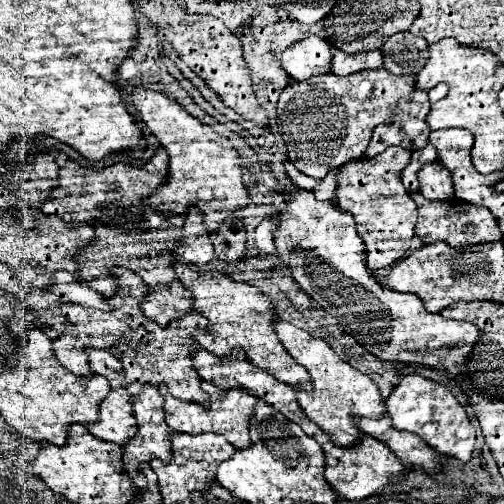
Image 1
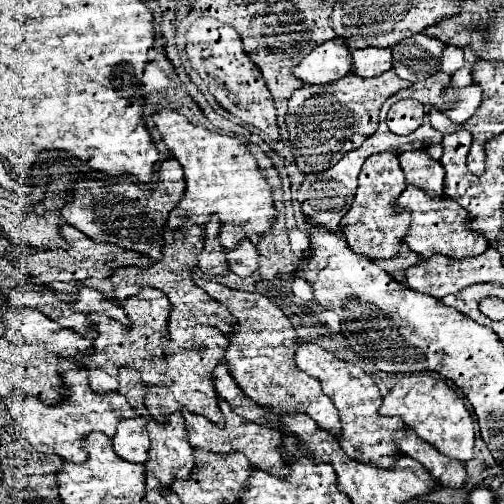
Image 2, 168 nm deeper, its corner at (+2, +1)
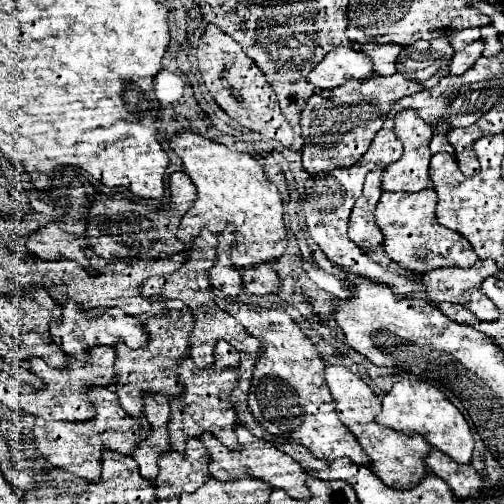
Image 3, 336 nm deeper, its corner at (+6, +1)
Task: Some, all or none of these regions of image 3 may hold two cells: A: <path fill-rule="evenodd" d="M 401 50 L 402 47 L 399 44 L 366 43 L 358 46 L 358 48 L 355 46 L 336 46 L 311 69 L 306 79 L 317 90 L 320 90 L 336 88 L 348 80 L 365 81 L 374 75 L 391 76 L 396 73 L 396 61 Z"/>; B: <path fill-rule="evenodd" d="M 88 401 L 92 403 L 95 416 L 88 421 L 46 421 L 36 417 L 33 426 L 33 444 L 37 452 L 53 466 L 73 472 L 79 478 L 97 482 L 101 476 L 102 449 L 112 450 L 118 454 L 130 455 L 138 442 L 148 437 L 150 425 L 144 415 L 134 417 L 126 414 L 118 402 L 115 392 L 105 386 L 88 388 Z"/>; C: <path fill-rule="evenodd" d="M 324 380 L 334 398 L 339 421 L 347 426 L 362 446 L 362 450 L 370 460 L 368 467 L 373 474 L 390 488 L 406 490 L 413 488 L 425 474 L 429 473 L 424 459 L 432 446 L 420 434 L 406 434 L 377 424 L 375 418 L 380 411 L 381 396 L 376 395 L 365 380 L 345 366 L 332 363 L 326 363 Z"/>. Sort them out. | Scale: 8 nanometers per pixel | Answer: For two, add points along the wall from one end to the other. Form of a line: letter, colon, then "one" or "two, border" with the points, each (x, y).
A: two, border (358, 47), (371, 60), (374, 74)
B: one
C: one

